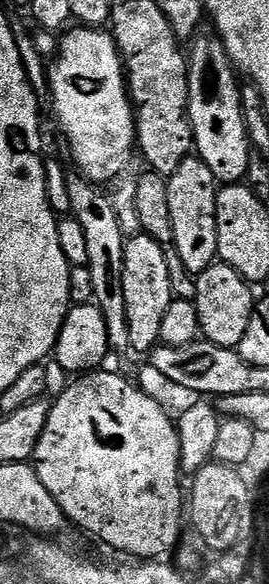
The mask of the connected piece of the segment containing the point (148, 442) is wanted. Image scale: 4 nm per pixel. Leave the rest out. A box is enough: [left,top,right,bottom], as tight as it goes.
[32,368,183,560]

